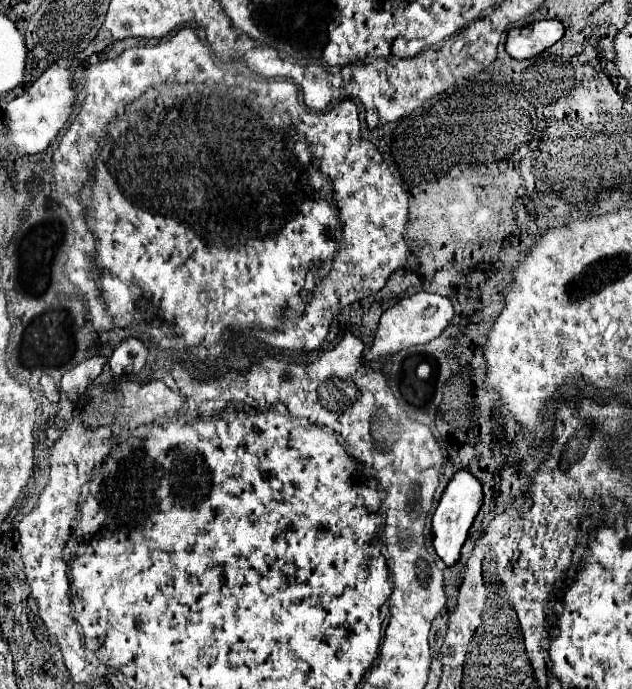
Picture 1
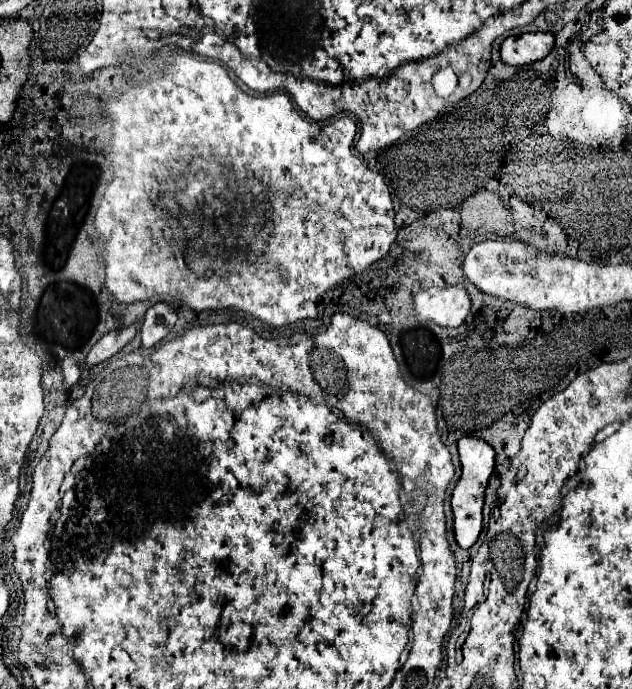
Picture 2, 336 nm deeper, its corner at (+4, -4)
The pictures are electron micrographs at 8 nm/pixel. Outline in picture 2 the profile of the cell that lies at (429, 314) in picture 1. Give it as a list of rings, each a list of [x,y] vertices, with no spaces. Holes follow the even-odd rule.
[[[462,285],[448,289],[430,287],[414,295],[414,313],[418,319],[434,321],[440,327],[460,327],[470,311],[470,297]]]

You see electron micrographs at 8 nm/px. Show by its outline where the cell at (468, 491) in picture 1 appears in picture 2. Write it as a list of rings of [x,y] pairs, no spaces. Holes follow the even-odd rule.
[[[462,437],[458,441],[458,453],[462,463],[462,475],[452,491],[452,513],[454,513],[454,537],[462,549],[474,545],[482,531],[482,505],[488,479],[494,471],[494,449],[476,437]]]

